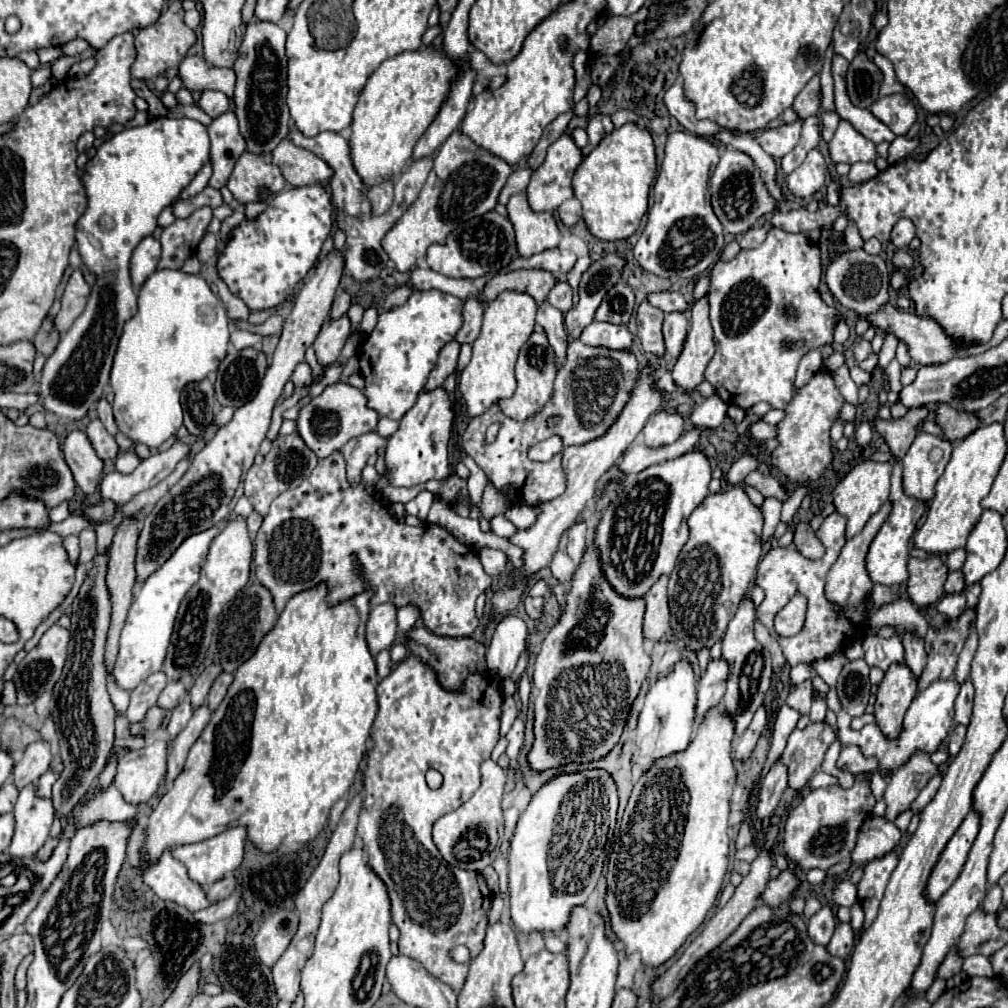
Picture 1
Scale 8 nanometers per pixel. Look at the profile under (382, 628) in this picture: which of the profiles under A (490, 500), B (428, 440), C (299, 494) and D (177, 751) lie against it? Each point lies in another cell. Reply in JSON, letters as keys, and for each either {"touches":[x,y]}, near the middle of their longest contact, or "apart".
{"A":"apart","B":"apart","C":{"touches":[386,602]},"D":"apart"}

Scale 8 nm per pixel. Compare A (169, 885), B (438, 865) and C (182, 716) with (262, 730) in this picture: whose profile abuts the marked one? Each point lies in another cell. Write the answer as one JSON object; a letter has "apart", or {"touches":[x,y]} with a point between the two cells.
{"A":{"touches":[159,857]},"B":{"touches":[377,709]},"C":"apart"}

